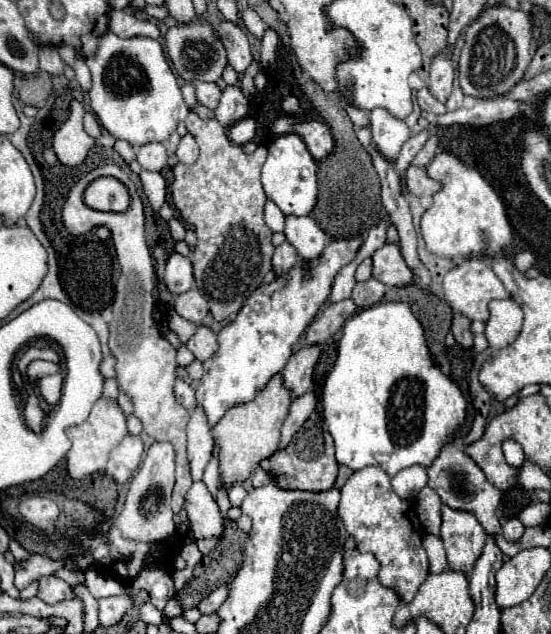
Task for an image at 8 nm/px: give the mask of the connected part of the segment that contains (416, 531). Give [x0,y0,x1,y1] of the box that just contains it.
[337,467,429,603]

